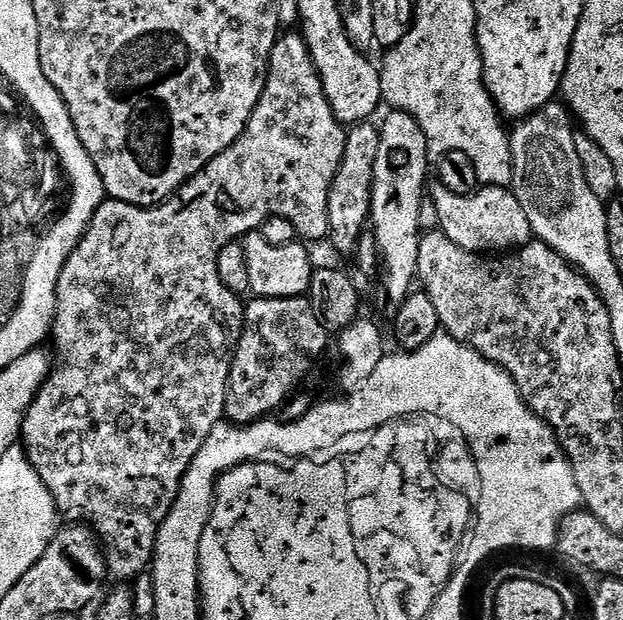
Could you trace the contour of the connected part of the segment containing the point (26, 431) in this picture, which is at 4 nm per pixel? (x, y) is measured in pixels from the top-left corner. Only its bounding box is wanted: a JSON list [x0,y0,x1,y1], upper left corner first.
[21,34,347,582]

